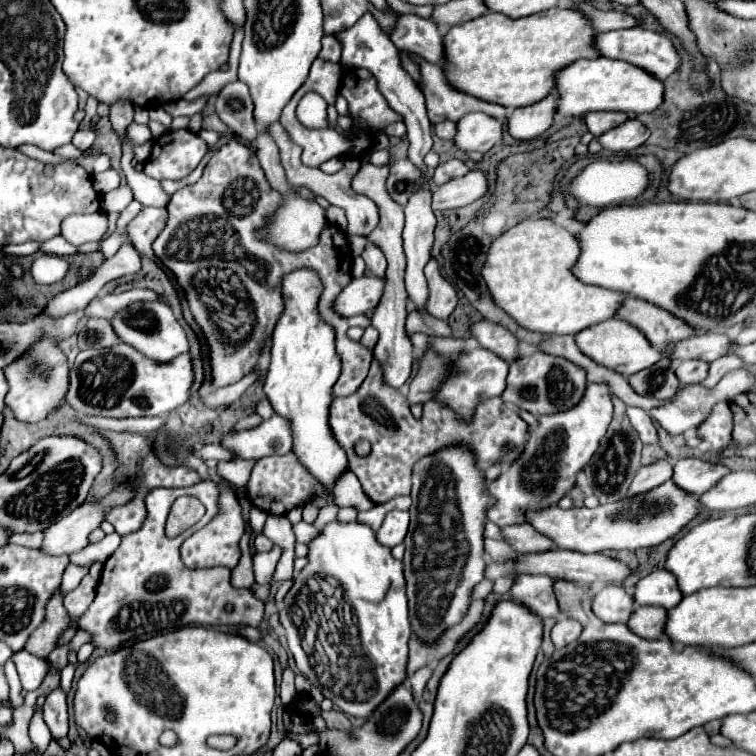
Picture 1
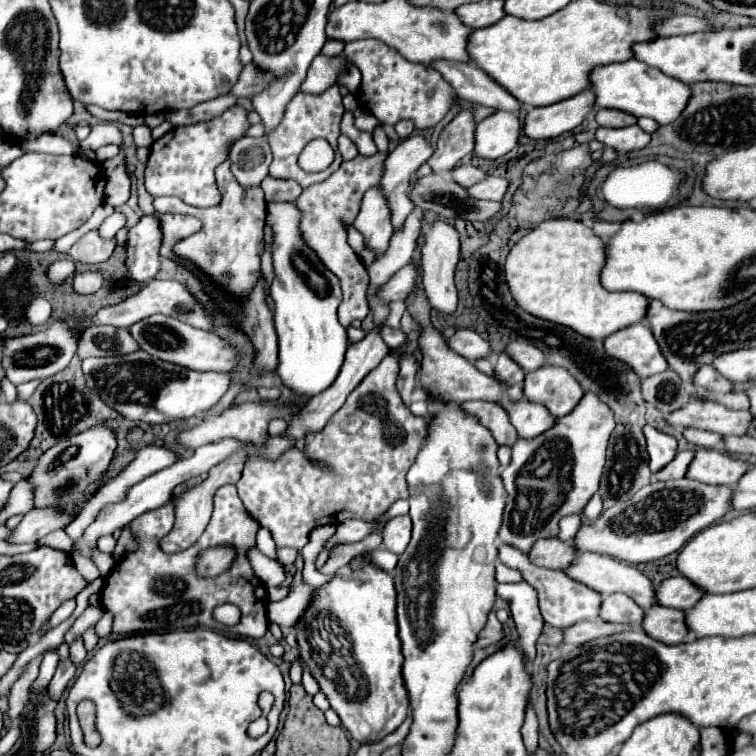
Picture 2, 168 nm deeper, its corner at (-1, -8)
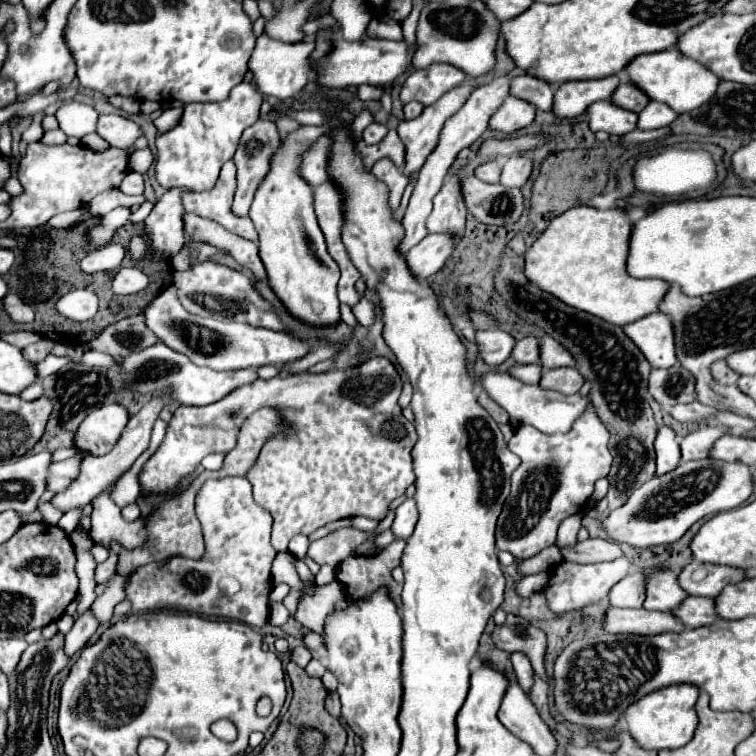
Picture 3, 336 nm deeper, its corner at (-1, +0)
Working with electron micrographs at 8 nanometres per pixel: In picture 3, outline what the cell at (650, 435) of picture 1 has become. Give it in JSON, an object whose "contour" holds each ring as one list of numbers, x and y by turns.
{"contour":[[660,427,658,437,656,437,656,475,664,475,670,469,676,469,680,463,680,443,676,433,670,427]]}

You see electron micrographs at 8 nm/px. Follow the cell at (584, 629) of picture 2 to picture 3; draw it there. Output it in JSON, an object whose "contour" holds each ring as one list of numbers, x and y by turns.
{"contour":[[616,609,606,613,608,633,634,633,634,635,658,635,668,631,684,631,680,619,672,613,646,611,646,609]]}

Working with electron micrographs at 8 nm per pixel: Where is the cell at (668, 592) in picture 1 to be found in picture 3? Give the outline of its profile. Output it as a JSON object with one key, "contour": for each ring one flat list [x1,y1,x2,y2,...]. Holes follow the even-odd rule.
{"contour":[[692,561,680,573,680,585,688,593,702,595,702,597,718,597,726,585,738,583,742,579,746,579,744,569,728,567,728,565,710,565,700,561],[700,569,706,569,706,575,702,579,696,579,696,573]]}

